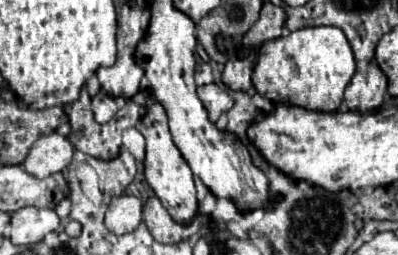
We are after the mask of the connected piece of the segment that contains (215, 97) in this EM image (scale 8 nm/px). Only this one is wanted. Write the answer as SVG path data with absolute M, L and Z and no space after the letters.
M219 84L201 86L201 88L197 90L197 94L199 94L199 98L201 98L205 110L209 112L211 122L217 122L221 114L225 114L225 112L229 112L229 110L233 108L233 98L231 98L231 94L229 94L223 86L219 86Z

